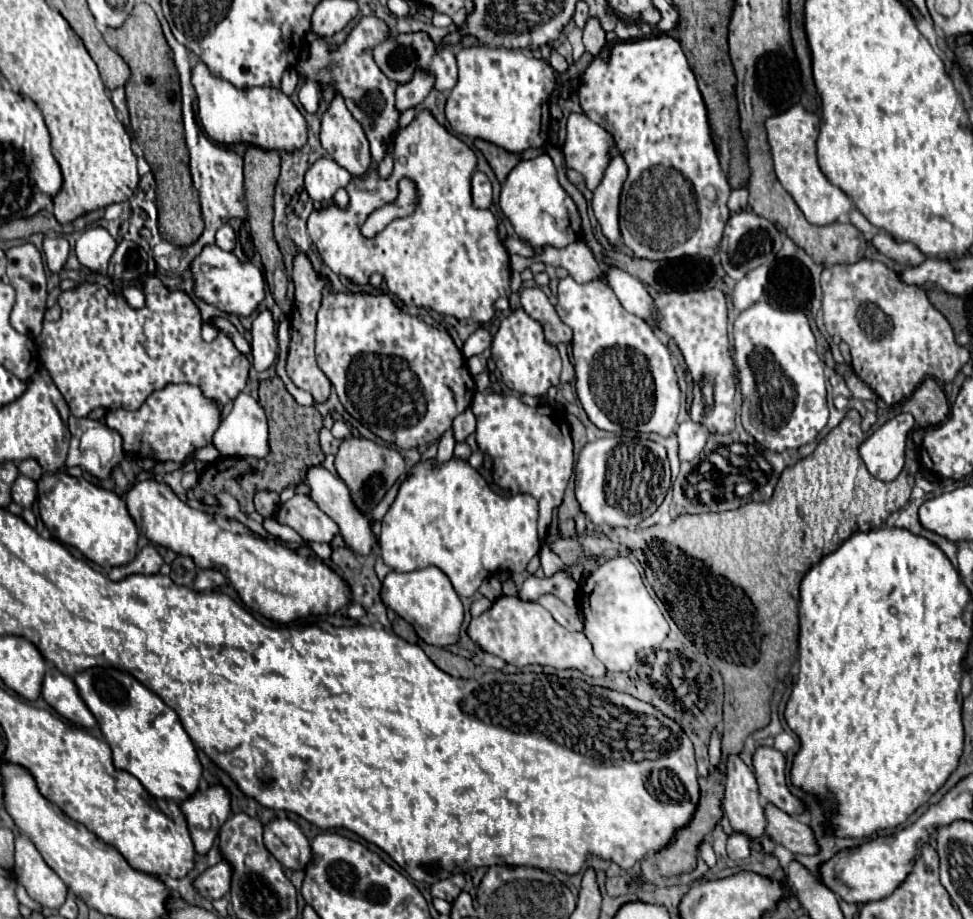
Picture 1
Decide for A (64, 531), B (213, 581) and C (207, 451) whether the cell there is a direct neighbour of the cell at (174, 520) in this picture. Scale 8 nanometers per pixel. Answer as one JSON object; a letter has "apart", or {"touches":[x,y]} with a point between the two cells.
{"A":{"touches":[131,516]},"B":{"touches":[217,570]},"C":"apart"}

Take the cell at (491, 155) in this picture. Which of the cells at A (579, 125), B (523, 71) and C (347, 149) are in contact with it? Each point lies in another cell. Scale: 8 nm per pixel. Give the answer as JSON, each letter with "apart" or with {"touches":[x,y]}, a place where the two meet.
{"A":"apart","B":{"touches":[498,146]},"C":"apart"}

